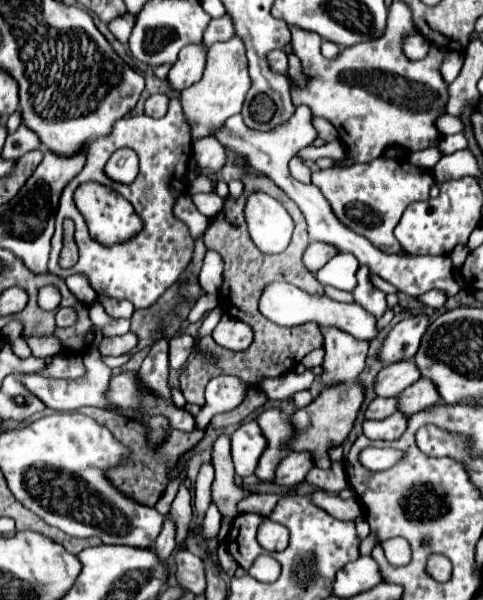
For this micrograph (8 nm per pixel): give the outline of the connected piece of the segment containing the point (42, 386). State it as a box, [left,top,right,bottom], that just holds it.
[24,349,114,411]

